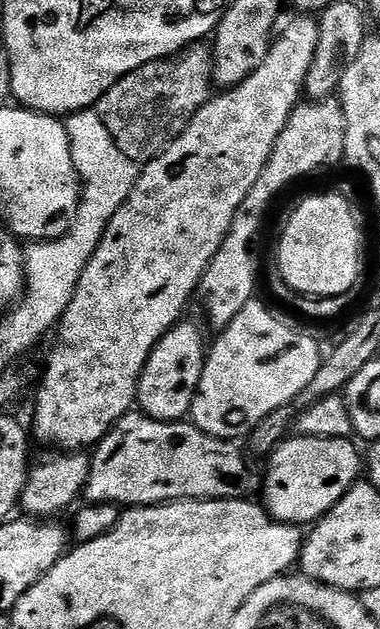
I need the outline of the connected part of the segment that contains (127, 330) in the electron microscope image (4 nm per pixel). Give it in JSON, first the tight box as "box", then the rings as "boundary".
{"box":[32,17,320,452],"boundary":[[[298,17],[302,18],[294,18],[286,27],[284,27],[285,25],[281,27],[281,30],[283,29],[282,35],[280,35],[280,30],[277,37],[271,41],[268,56],[264,56],[260,68],[256,68],[256,72],[252,72],[248,76],[248,80],[244,80],[239,86],[229,87],[225,92],[218,92],[222,94],[215,93],[209,102],[203,104],[200,112],[196,112],[188,129],[177,140],[171,142],[158,157],[141,167],[133,192],[128,196],[128,200],[124,200],[120,212],[116,212],[116,216],[112,216],[112,220],[100,240],[98,251],[92,256],[92,260],[88,260],[78,281],[76,292],[56,327],[58,343],[55,344],[54,351],[51,352],[50,359],[46,362],[46,371],[43,372],[42,383],[38,386],[38,399],[34,402],[34,430],[32,426],[32,434],[35,439],[38,437],[44,445],[54,446],[50,448],[57,448],[62,452],[82,452],[87,448],[93,448],[118,425],[124,415],[135,409],[138,401],[138,381],[144,372],[144,364],[148,360],[152,348],[156,348],[156,344],[161,338],[183,317],[182,309],[185,308],[186,301],[193,296],[194,290],[196,294],[199,289],[201,280],[206,275],[207,268],[210,267],[211,260],[216,256],[220,244],[224,244],[226,234],[230,231],[230,225],[240,204],[244,204],[244,196],[248,196],[248,192],[252,192],[252,184],[256,184],[256,180],[260,180],[260,172],[264,172],[276,140],[280,136],[280,132],[284,132],[284,124],[289,120],[292,111],[300,105],[308,68],[312,68],[316,44],[320,38],[320,28],[317,17]]]}

